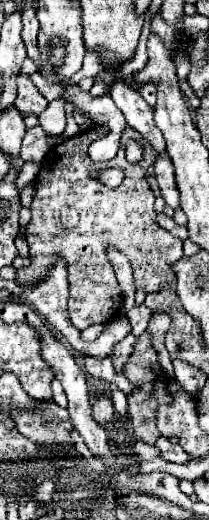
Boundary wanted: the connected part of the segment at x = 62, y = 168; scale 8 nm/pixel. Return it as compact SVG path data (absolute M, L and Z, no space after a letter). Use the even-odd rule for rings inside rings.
M90 128L74 138L62 140L44 160L40 174L34 180L34 200L30 206L32 220L26 226L26 240L30 246L32 264L16 270L16 282L28 286L46 278L46 272L54 266L56 258L64 258L68 266L68 312L72 324L80 330L108 322L118 314L122 306L122 292L114 270L104 254L106 244L114 244L132 264L136 288L146 288L154 292L176 280L172 264L180 260L182 240L172 236L168 230L160 228L154 220L154 192L144 180L146 170L156 162L156 152L148 148L140 164L128 164L124 156L124 146L108 162L92 162L88 156L88 146L102 134L96 128ZM100 168L120 168L126 172L122 186L116 190L106 188L104 184L92 178Z

